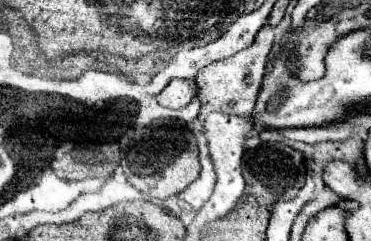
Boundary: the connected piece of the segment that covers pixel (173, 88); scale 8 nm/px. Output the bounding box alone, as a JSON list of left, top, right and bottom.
[157,79,197,109]

